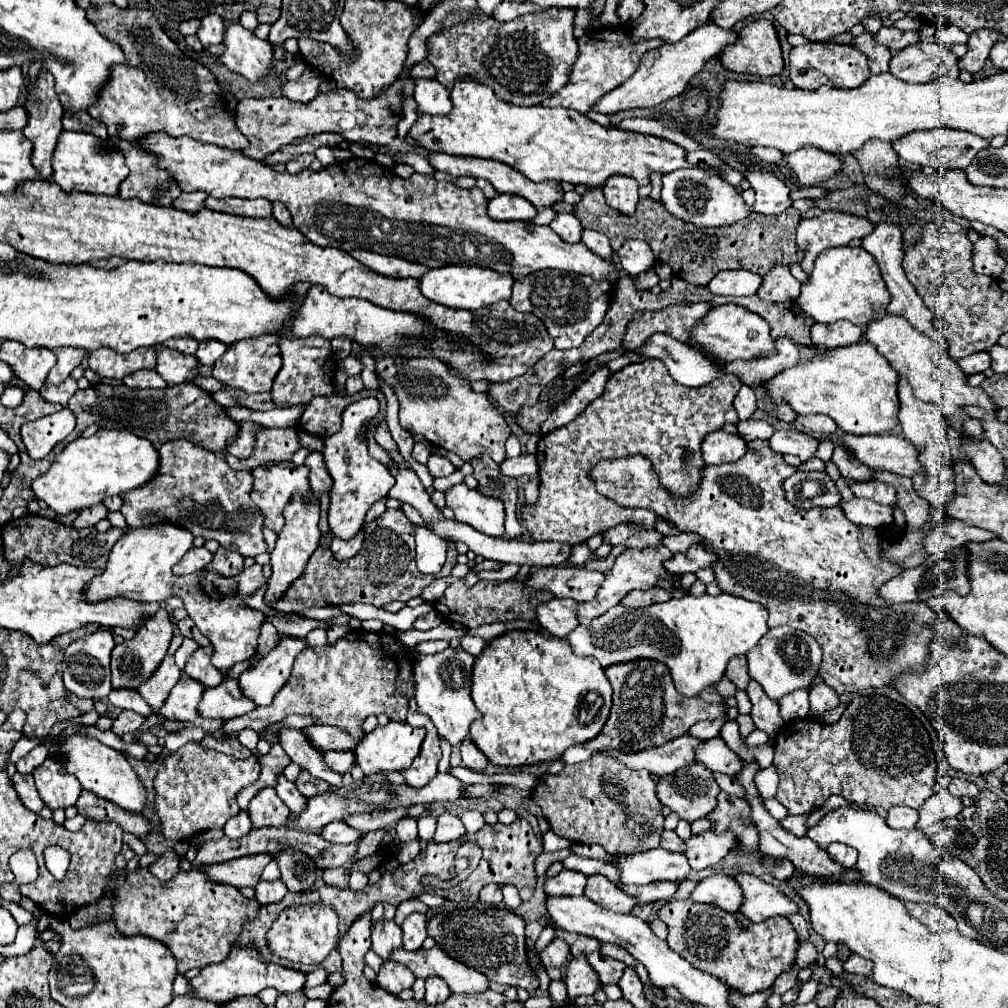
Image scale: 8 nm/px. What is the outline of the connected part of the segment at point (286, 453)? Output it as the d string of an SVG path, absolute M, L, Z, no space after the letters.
M264 429L256 435L256 453L240 461L236 457L226 457L228 465L236 471L252 471L264 463L288 461L300 449L300 437L296 429Z

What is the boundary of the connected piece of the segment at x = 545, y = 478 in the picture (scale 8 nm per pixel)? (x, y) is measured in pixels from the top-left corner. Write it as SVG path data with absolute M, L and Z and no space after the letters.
M642 361L642 363L630 363L622 371L612 373L608 379L608 385L604 393L592 401L582 415L574 419L574 423L568 423L548 435L544 435L538 441L538 465L540 465L540 497L534 507L534 511L528 513L526 519L526 507L522 507L522 517L536 541L558 541L558 543L584 543L596 533L604 533L620 523L638 523L644 529L654 529L654 523L662 517L648 509L626 509L616 505L612 499L600 495L596 491L596 485L590 477L592 469L602 461L614 461L622 457L642 455L652 465L654 471L660 473L662 487L676 499L690 499L694 491L698 491L702 481L702 471L706 467L702 459L700 445L706 435L722 429L726 423L738 425L738 415L732 405L736 393L740 391L742 381L734 375L726 375L722 379L712 381L704 387L684 387L672 379L666 365L660 361Z

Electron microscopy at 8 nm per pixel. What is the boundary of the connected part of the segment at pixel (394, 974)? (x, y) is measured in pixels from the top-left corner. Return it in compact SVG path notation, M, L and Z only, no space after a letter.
M396 961L384 963L380 973L378 973L378 985L382 989L386 989L388 993L394 993L394 995L412 987L414 981L416 981L416 977L412 975L412 971L406 965L396 963Z

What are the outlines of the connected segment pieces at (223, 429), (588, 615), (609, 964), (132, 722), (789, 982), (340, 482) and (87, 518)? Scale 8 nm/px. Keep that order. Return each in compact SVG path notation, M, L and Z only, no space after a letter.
M182 383L164 389L130 389L126 385L90 385L78 391L68 407L76 415L76 429L70 433L74 439L88 425L100 425L102 429L128 429L140 437L150 439L154 445L162 445L176 439L188 439L212 453L222 453L238 437L240 423L228 417L226 407L214 401L214 397L194 383Z
M664 545L658 547L648 547L648 549L626 549L614 563L614 567L606 573L606 581L602 583L596 599L592 603L580 603L578 605L578 621L584 625L590 625L592 619L604 615L610 607L616 607L632 589L648 589L656 587L660 581L676 581L678 575L672 575L666 571L664 561L672 559L672 551L666 549Z
M598 951L590 953L590 955L588 955L588 961L590 961L590 965L596 969L596 973L598 973L602 985L618 983L618 981L620 981L620 975L622 975L624 969L626 969L626 965L624 965L622 961L616 961L616 959L612 959L612 957L606 957L606 955L598 953Z
M122 711L120 715L118 715L118 719L114 721L114 725L112 725L112 731L116 733L116 735L124 735L124 733L132 733L132 731L136 731L142 723L144 723L144 715L140 715L140 713L136 713L136 711Z
M794 965L790 971L782 973L782 975L776 979L776 983L772 985L772 991L774 991L774 993L778 993L778 995L784 995L788 989L792 989L792 987L794 987L796 977L798 977L798 967Z
M366 397L360 399L352 405L348 405L342 413L342 429L324 441L324 461L326 467L334 479L332 493L330 493L330 511L328 511L328 523L330 529L336 537L340 539L350 539L354 537L362 525L364 525L364 515L368 509L384 499L388 491L394 487L394 477L392 473L374 457L368 453L368 443L364 437L364 431L368 423L374 419L374 415L380 409L380 401L376 397Z
M96 505L96 507L88 507L88 511L80 511L80 517L74 521L76 529L84 529L84 527L94 527L98 521L108 519L108 509L104 505Z

